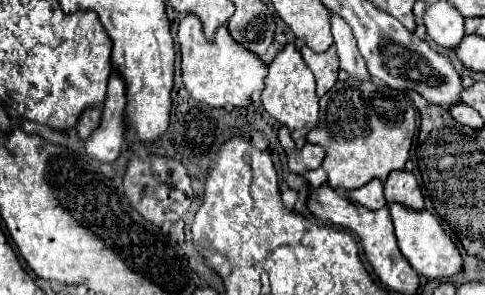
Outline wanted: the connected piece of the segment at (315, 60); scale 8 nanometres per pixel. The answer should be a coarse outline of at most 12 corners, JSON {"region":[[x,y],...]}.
{"region":[[334,45],[326,53],[302,53],[316,77],[318,97],[338,79]]}

